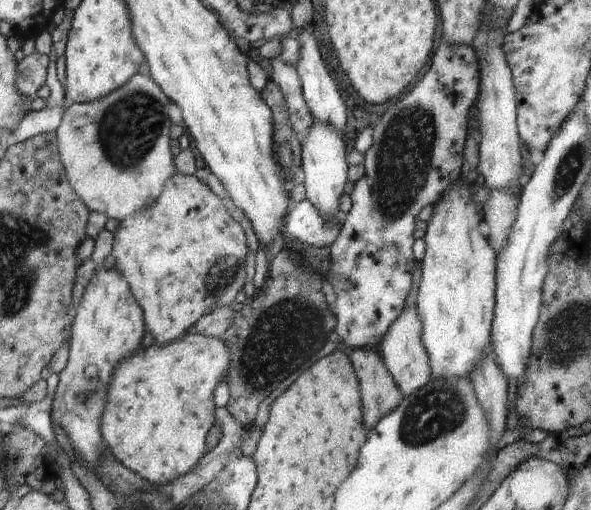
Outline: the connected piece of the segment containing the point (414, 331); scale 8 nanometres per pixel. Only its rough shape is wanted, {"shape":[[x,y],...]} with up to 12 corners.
{"shape":[[415,304],[376,349],[405,396],[432,369]]}

